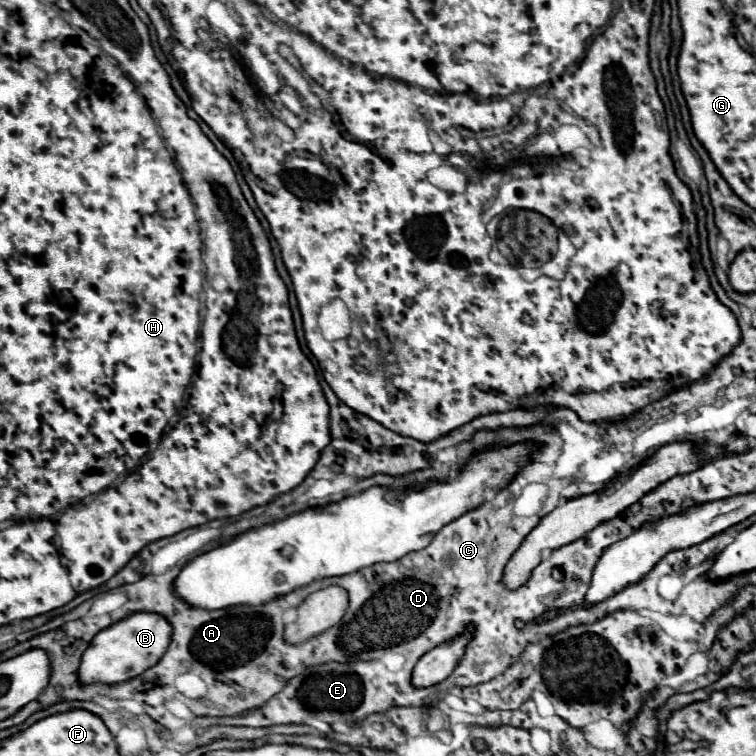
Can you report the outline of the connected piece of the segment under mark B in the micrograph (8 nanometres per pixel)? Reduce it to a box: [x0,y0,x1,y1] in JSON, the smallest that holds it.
[79,614,171,684]

